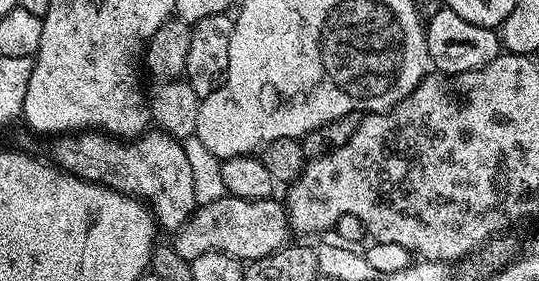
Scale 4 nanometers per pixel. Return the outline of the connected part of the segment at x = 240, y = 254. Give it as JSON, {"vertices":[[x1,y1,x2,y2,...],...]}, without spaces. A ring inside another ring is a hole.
{"vertices":[[226,194,215,202,200,205,187,223,177,229,171,247,187,261,199,258,199,254,222,252,248,262,285,247,290,236,289,215,280,199,248,200]]}

